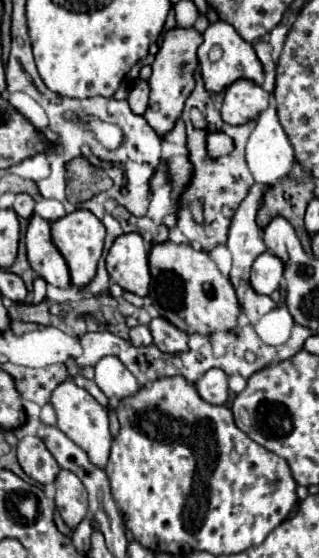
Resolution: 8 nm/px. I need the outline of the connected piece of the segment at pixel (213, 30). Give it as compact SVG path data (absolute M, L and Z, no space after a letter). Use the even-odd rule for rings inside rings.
M218 20L214 24L208 26L208 30L204 32L204 42L202 46L198 48L198 58L200 58L200 72L202 72L202 80L208 88L208 92L220 92L224 88L228 88L232 82L236 82L238 78L248 78L248 80L254 80L256 84L262 84L264 80L264 70L262 70L262 64L252 48L252 44L248 44L246 40L240 38L240 34L236 34L234 26L224 22L224 20ZM214 44L220 44L222 50L224 50L224 56L218 60L218 62L210 62L208 60L208 52Z

